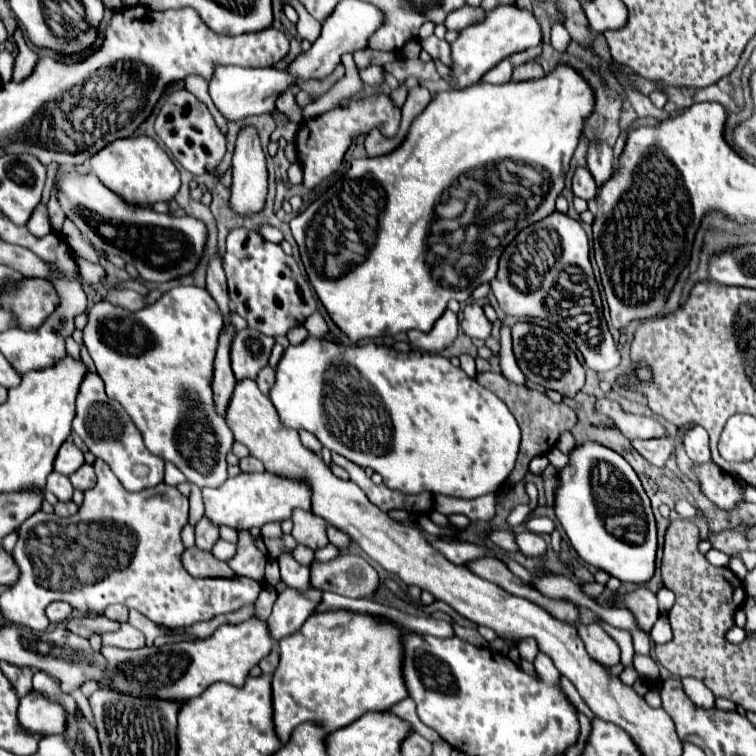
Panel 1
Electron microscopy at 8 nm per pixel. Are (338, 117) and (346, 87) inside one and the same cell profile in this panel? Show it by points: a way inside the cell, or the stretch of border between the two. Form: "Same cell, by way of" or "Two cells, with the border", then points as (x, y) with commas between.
Two cells, with the border (304, 119), (320, 116), (321, 114), (324, 114), (326, 111), (344, 105), (344, 103), (350, 101), (350, 99), (359, 97)

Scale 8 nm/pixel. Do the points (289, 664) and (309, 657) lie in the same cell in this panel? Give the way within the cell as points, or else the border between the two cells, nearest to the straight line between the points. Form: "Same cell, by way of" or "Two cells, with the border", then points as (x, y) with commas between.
Same cell, by way of (300, 665)

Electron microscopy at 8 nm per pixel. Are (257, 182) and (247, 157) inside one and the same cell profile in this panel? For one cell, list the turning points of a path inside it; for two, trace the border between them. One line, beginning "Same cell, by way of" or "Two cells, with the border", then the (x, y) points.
Same cell, by way of (248, 170)

